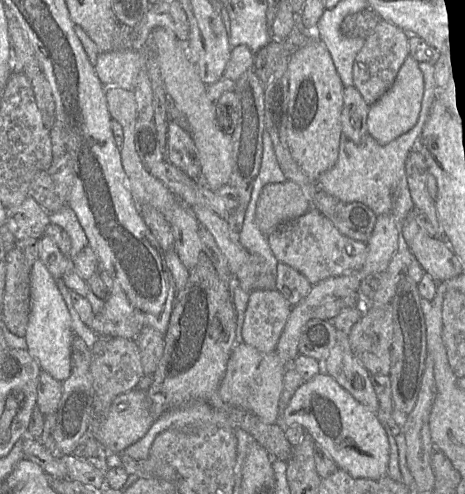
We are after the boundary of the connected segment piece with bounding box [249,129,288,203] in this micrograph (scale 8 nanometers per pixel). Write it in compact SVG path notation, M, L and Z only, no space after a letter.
M265 129L263 133L263 156L257 177L254 180L249 203L256 203L263 188L269 183L281 183L288 180L283 173L275 155L274 145L270 133Z

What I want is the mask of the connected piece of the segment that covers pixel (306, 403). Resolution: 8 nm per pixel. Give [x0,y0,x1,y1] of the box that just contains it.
[280,371,389,478]

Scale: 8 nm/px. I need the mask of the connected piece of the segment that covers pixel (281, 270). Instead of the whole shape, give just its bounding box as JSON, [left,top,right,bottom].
[275,262,313,307]

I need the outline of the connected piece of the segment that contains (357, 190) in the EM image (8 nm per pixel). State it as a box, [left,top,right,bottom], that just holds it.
[317,61,437,223]

